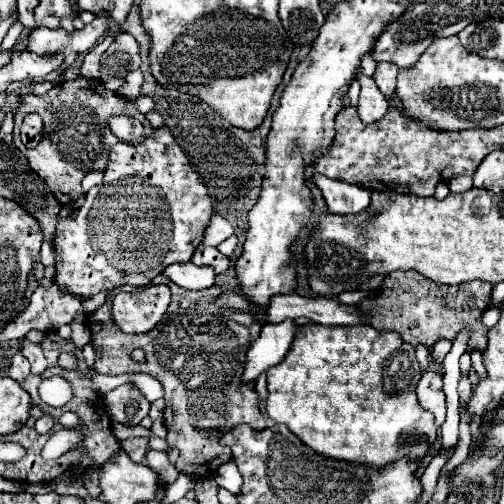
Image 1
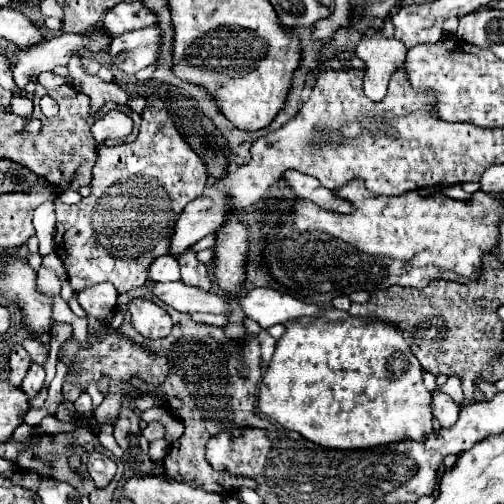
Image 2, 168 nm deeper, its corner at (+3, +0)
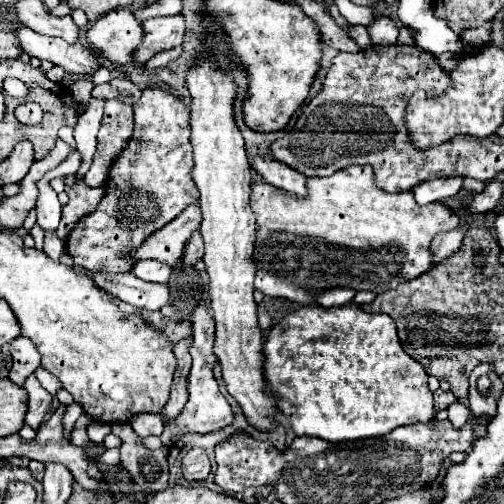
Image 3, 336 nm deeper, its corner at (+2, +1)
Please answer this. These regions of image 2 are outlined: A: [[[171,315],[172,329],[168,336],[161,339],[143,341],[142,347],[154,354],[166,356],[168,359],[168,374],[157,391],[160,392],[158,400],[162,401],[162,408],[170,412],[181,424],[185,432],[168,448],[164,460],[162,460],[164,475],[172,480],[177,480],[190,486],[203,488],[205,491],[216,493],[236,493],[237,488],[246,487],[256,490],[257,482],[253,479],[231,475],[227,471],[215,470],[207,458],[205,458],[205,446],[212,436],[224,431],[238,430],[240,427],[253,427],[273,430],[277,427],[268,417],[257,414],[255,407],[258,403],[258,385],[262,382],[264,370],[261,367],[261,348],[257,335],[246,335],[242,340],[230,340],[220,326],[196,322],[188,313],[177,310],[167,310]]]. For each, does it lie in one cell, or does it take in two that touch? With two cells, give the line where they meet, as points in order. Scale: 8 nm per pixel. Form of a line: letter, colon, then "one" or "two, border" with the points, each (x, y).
A: one

